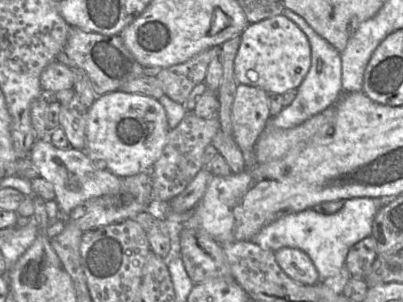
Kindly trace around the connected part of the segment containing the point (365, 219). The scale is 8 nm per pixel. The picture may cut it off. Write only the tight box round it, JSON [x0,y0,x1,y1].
[251,197,382,283]

